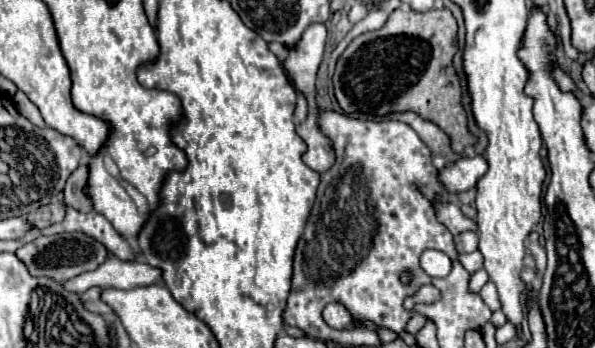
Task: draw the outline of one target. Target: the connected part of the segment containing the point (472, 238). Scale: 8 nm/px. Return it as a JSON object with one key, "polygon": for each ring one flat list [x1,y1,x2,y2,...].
{"polygon":[[462,232,458,236,454,236,454,244,456,244,456,252,474,252,478,248,478,234,476,232]]}

